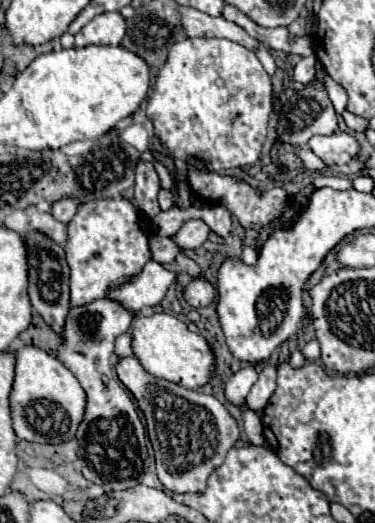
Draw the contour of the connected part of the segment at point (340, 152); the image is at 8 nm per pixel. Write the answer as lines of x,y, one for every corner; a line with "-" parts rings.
337,131
333,135
321,137
315,135
309,139
309,149
325,163
325,165
343,165
349,159
357,157
359,143
345,131

